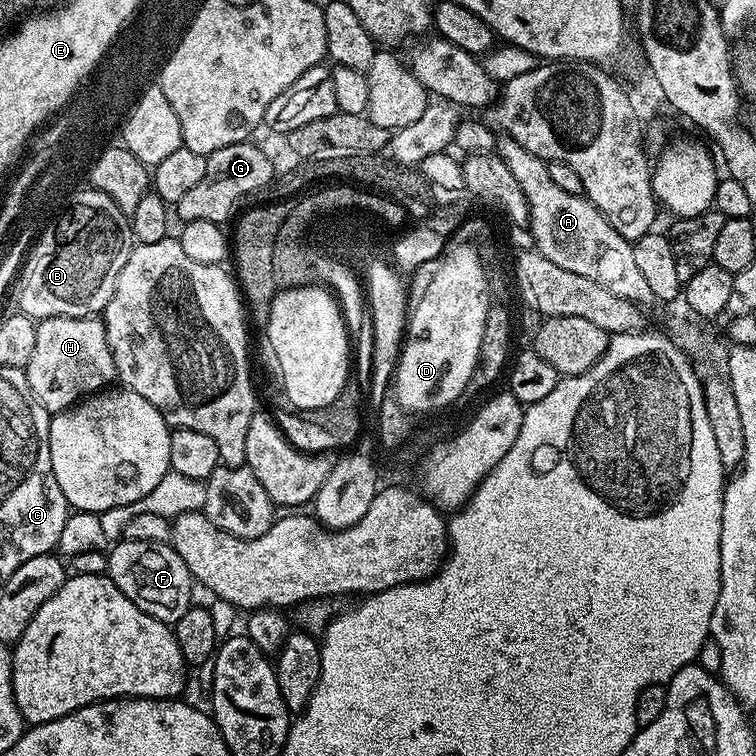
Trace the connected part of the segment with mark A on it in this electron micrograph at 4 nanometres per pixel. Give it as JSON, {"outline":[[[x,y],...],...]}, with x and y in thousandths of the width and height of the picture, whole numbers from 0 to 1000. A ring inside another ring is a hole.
{"outline":[[[663,179],[656,188],[656,201],[675,222],[675,229],[680,230],[696,259],[708,332],[743,352],[743,357],[755,357],[758,362],[770,362],[770,368],[791,373],[791,378],[802,378],[802,384],[817,389],[820,394],[848,405],[869,401],[865,384],[860,384],[854,366],[839,348],[837,319],[823,315],[823,310],[817,310],[817,304],[812,304],[804,290],[771,258],[749,257],[749,251],[733,246],[725,217],[701,204],[701,198],[685,188]]]}

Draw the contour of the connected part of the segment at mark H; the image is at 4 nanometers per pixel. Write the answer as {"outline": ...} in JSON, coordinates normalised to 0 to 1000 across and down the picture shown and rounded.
{"outline":[[[78,418],[52,425],[45,442],[45,463],[34,491],[45,526],[50,526],[65,548],[85,545],[95,536],[104,534],[111,525],[142,515],[155,496],[136,422],[127,418]]]}

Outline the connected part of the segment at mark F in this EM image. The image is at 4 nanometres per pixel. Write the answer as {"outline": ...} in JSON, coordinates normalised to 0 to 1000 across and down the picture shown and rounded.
{"outline":[[[160,713],[147,721],[142,731],[143,751],[140,759],[193,812],[218,823],[230,823],[246,812],[246,807],[255,798],[254,778],[257,769],[254,757],[235,738],[235,733],[228,726],[226,718],[218,717],[177,717]]]}

